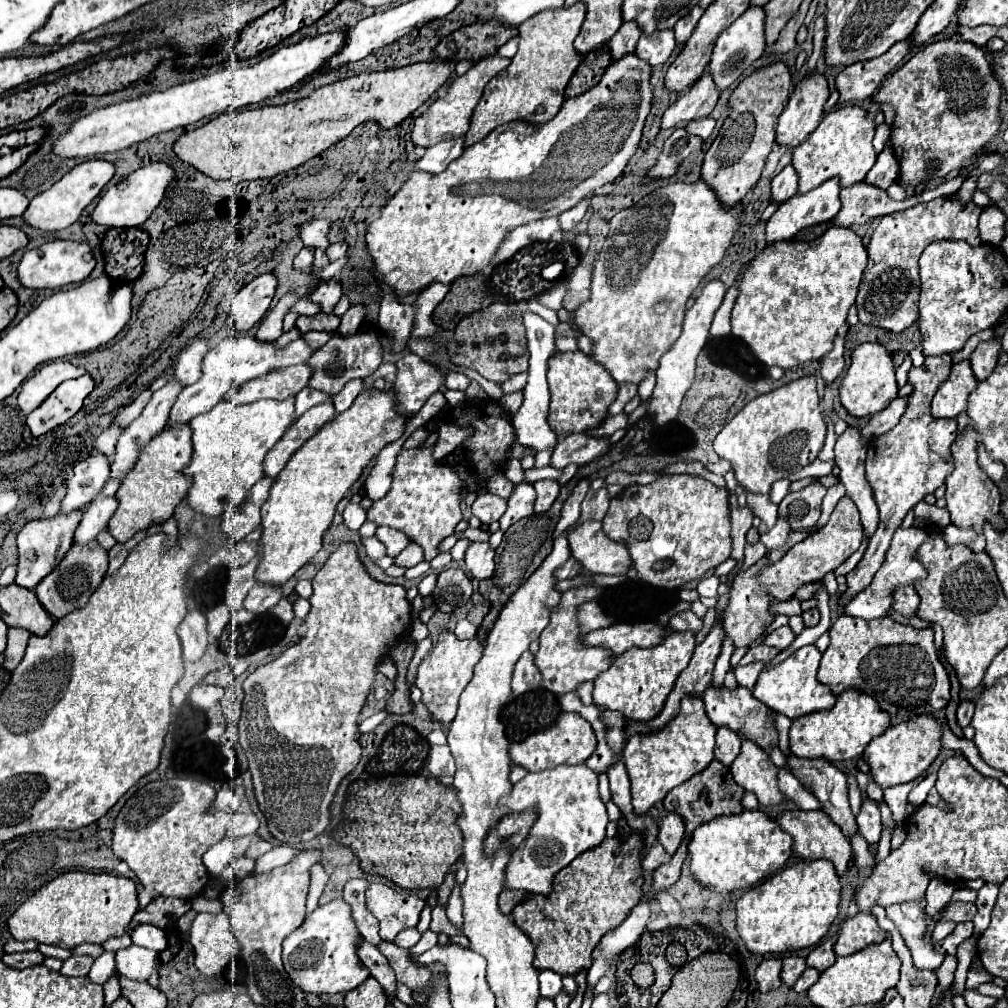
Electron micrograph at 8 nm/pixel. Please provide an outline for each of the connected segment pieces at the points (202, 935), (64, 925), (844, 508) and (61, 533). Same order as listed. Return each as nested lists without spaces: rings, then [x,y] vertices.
[[[224,912],[216,916],[198,914],[192,922],[190,944],[194,946],[194,964],[204,976],[221,974],[240,952],[240,944]]]
[[[64,872],[30,900],[26,900],[10,918],[8,932],[16,940],[36,940],[60,948],[76,948],[84,942],[102,944],[108,938],[126,934],[126,926],[138,912],[138,894],[130,878],[106,872]]]
[[[844,496],[836,504],[828,524],[816,530],[814,534],[810,534],[806,540],[794,544],[776,564],[768,564],[767,553],[752,568],[738,574],[730,590],[730,604],[726,606],[726,612],[724,612],[726,634],[734,642],[734,646],[736,648],[750,646],[762,634],[766,624],[770,624],[775,619],[775,615],[770,611],[772,598],[788,600],[794,596],[794,592],[802,584],[822,580],[826,572],[836,570],[846,558],[850,558],[858,550],[862,536],[864,536],[864,530],[860,524],[858,508],[848,496]]]
[[[84,508],[82,510],[74,510],[70,514],[56,514],[54,518],[38,518],[28,522],[20,534],[18,534],[18,576],[16,576],[16,584],[24,586],[24,588],[36,588],[38,582],[48,576],[54,566],[64,558],[64,554],[68,552],[68,548],[74,544],[74,530],[78,528],[80,520],[82,520]]]

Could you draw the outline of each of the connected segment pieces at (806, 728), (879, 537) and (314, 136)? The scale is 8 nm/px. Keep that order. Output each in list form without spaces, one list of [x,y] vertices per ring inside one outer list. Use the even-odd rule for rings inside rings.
[[[854,688],[842,692],[830,710],[812,712],[792,720],[790,726],[790,752],[800,758],[826,758],[830,762],[836,760],[852,760],[858,758],[868,742],[886,732],[890,726],[890,716],[880,710],[878,702],[864,692]]]
[[[952,354],[926,358],[922,366],[918,368],[912,366],[908,372],[908,384],[914,390],[908,396],[906,412],[890,432],[871,439],[867,444],[865,476],[874,490],[874,498],[880,508],[880,524],[870,538],[864,558],[852,572],[846,574],[846,592],[838,598],[838,614],[842,614],[846,604],[858,592],[862,592],[866,584],[870,584],[874,572],[880,568],[884,560],[892,534],[900,526],[906,512],[914,508],[926,494],[932,494],[938,486],[942,486],[946,476],[952,472],[950,444],[958,434],[958,422],[954,418],[934,418],[930,412],[930,402],[938,392],[940,384],[948,380],[950,368],[952,368]]]
[[[434,60],[384,72],[362,72],[314,90],[310,100],[304,98],[284,106],[226,112],[208,124],[186,132],[174,144],[174,152],[196,170],[218,180],[232,180],[232,184],[286,174],[322,154],[324,148],[330,148],[346,138],[359,124],[372,120],[380,126],[380,130],[396,128],[448,80],[454,66],[456,62]],[[322,122],[326,122],[326,130],[320,136]]]

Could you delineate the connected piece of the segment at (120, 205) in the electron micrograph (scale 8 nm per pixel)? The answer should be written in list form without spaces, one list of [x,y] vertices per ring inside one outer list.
[[[152,162],[144,168],[138,168],[126,180],[110,186],[106,190],[106,194],[100,198],[96,210],[92,212],[92,218],[96,224],[104,224],[104,226],[112,226],[112,228],[140,226],[152,216],[156,206],[164,200],[166,188],[170,188],[172,182],[174,182],[174,168],[166,162]]]

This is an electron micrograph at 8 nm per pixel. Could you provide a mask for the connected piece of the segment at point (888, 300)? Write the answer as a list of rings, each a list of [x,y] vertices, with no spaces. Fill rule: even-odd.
[[[936,198],[884,216],[868,244],[868,266],[862,274],[860,292],[856,298],[860,322],[886,328],[890,332],[902,332],[914,324],[918,320],[918,258],[922,250],[930,242],[938,240],[964,240],[970,246],[982,244],[978,234],[978,218],[982,210],[982,206],[972,202]]]

